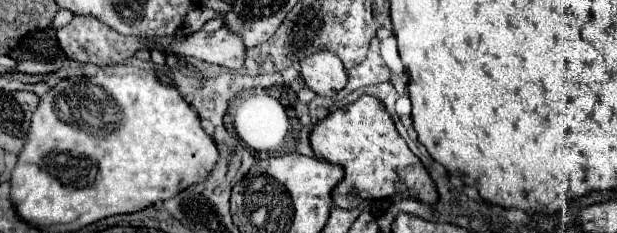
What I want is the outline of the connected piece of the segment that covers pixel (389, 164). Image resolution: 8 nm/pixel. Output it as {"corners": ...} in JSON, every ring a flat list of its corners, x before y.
{"corners":[[362,95,356,103,338,109,326,119,322,119,314,127,310,143,318,159,336,163,346,173,344,179,332,191,334,205,340,209,356,209,360,201,366,199,386,199,392,195,406,193,408,197,426,205,434,205,438,201,434,181,426,173,420,159,398,135,384,105,372,95]]}

